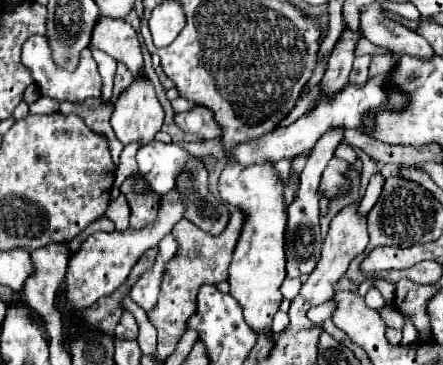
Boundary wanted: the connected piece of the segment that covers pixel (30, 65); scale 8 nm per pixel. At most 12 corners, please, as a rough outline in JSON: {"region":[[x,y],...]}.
{"region":[[45,36],[23,44],[23,66],[43,96],[81,104],[101,96],[101,76],[91,50],[79,68],[53,62]]}

